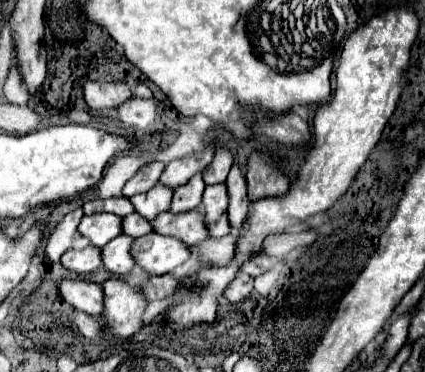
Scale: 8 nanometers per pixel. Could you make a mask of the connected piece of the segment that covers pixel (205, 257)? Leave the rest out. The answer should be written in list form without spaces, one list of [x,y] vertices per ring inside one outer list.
[[[230,233],[230,235],[220,237],[220,239],[206,239],[204,243],[198,243],[196,247],[190,247],[190,251],[198,253],[202,263],[220,267],[220,265],[226,265],[226,263],[232,261],[236,241],[238,241],[238,235]]]

